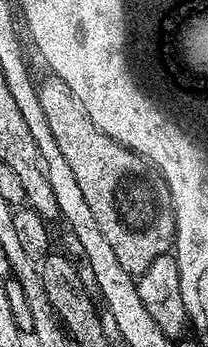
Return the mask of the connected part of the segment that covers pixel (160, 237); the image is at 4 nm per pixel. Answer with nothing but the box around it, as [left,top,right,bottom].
[38,74,176,274]

